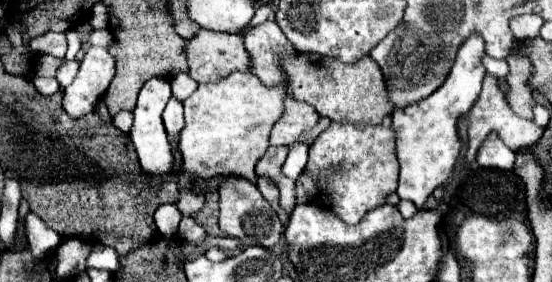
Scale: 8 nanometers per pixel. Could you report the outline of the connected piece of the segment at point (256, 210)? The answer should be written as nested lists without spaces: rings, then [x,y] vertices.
[[[230,177],[220,185],[220,229],[224,235],[238,239],[242,245],[258,245],[264,249],[274,249],[284,233],[284,227],[268,201],[264,201],[262,193],[246,179]]]

